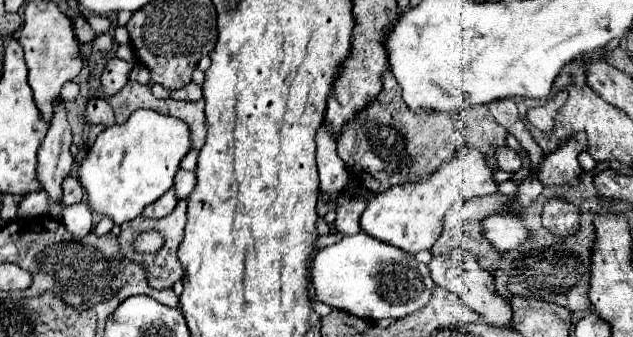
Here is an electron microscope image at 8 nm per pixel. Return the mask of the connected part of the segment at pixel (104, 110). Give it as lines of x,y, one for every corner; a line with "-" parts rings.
98,98
88,100
86,110
84,110
84,124
86,126
102,124
104,128
114,126
116,124
116,116
114,116
112,106
106,100
98,100

